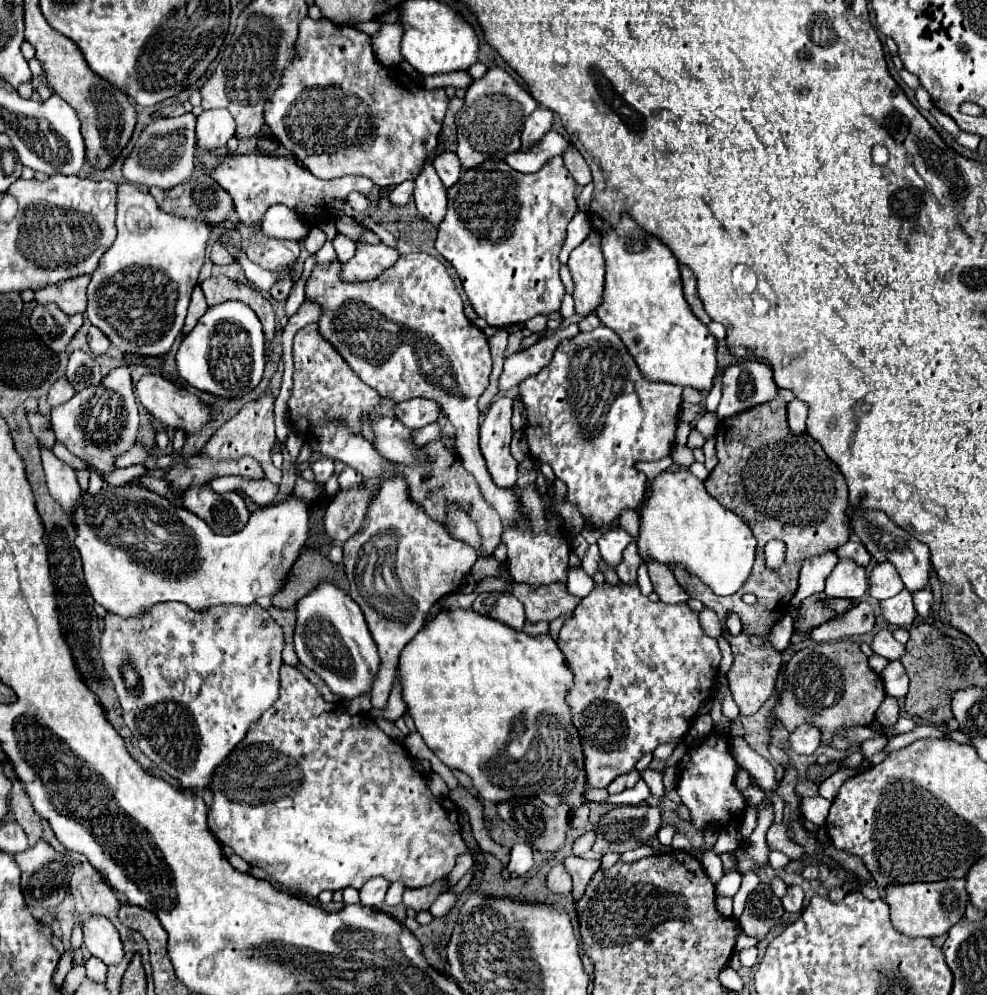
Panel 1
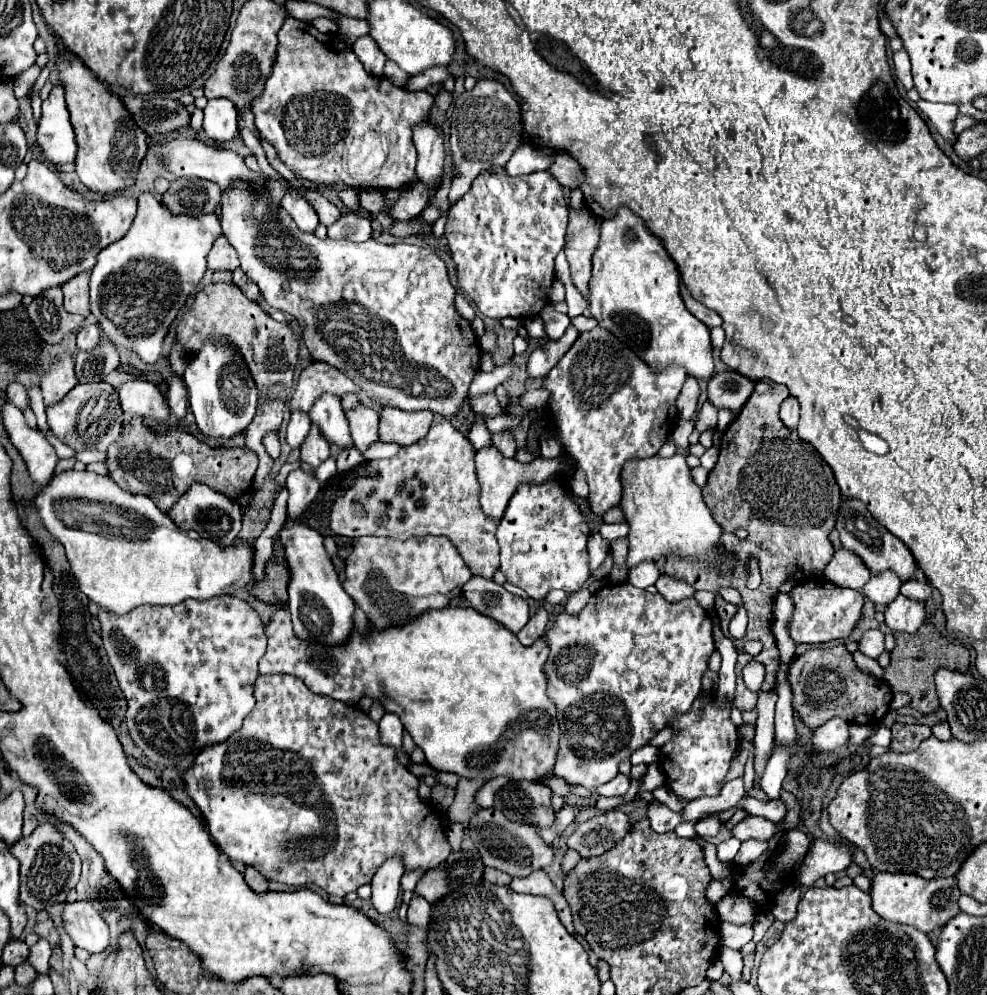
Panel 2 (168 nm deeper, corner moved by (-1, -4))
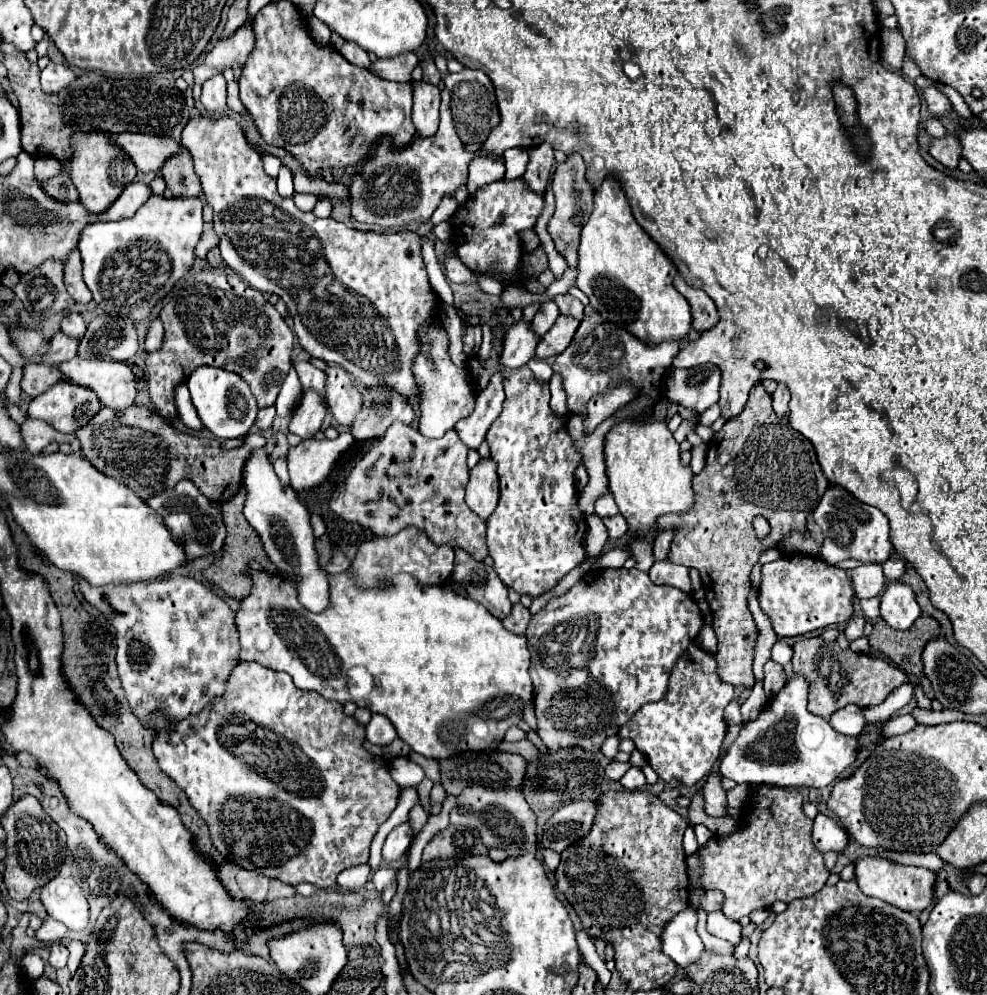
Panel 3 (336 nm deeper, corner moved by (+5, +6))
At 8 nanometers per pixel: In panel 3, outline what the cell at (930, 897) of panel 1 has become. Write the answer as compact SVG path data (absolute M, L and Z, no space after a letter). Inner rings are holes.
M867 856L861 858L855 864L855 880L861 888L863 894L879 898L891 906L897 906L905 912L911 914L919 914L925 908L929 908L935 900L935 884L937 884L937 874L927 870L927 868L919 868L919 866L903 866L903 864L895 864L895 862L887 862L875 856Z

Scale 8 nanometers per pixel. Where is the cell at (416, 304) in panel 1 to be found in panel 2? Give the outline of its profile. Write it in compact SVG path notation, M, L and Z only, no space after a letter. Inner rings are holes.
M235 180L233 188L231 190L227 188L227 192L223 192L219 220L221 220L221 228L223 228L225 238L237 250L237 256L241 260L241 270L259 286L263 300L271 308L279 308L283 312L289 312L299 320L299 324L303 328L303 338L309 338L309 340L303 340L303 342L305 342L307 350L311 352L311 356L317 362L325 362L325 364L345 372L379 406L393 406L393 408L409 410L409 412L411 410L429 410L429 412L445 416L445 418L453 418L461 412L461 406L467 400L469 384L473 380L473 376L479 372L479 344L475 344L477 338L471 330L471 324L465 318L461 318L455 310L455 302L453 302L455 290L449 282L447 268L445 268L443 260L435 254L433 248L421 248L421 246L411 246L411 244L391 244L391 246L387 246L387 244L381 244L373 238L369 238L365 242L331 240L331 238L319 240L313 232L301 232L297 228L297 224L293 222L293 218L285 212L285 208L271 198L271 194L267 194L267 192L259 194L255 190L255 186L247 180Z

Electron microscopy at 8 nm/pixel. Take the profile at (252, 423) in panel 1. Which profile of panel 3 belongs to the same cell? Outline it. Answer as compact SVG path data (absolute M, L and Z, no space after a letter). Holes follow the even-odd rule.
M207 268L197 274L187 274L177 282L177 286L167 294L165 306L161 310L161 320L165 324L165 338L159 352L147 354L147 386L155 410L167 418L177 414L173 402L173 388L183 382L197 366L221 366L225 370L237 372L249 386L257 400L259 408L273 406L279 394L279 388L291 370L291 352L293 352L293 332L285 324L285 318L267 302L267 298L255 288L247 286L235 272L231 270L215 270Z

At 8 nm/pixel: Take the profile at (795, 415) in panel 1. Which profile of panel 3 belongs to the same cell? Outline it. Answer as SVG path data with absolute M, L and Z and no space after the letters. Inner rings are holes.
M779 384L777 390L773 392L773 410L779 414L779 416L785 416L789 412L789 390L785 384Z

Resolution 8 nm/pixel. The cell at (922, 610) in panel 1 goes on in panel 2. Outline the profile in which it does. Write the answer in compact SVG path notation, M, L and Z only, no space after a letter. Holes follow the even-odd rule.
M911 578L901 584L901 594L919 602L925 602L931 596L931 586L919 578Z

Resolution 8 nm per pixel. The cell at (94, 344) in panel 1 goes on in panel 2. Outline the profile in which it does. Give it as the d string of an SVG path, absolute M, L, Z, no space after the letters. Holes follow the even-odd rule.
M89 324L79 328L77 332L77 348L79 350L93 350L99 346L99 326Z

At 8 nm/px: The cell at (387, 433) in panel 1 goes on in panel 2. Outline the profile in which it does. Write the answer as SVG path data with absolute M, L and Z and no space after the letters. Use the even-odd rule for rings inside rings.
M355 406L351 410L345 410L351 438L357 450L367 450L371 442L377 442L377 426L379 426L379 414L369 406Z

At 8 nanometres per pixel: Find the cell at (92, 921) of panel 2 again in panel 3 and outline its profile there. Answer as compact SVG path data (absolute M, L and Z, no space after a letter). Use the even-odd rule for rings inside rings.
M57 876L41 890L41 902L51 918L81 932L89 924L89 904L73 878Z

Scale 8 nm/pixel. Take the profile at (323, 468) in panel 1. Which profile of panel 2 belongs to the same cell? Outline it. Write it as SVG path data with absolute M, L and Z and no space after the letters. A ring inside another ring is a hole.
M311 424L311 430L303 440L303 444L299 446L299 450L301 460L305 460L311 468L317 468L323 460L329 458L329 442L323 438L319 428L315 428L315 424Z

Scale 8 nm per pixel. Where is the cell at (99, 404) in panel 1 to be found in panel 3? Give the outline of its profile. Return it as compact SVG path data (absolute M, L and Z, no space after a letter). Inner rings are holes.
M69 380L57 382L53 388L33 398L29 416L49 422L63 434L73 434L85 426L101 410L101 400L87 386L77 386Z

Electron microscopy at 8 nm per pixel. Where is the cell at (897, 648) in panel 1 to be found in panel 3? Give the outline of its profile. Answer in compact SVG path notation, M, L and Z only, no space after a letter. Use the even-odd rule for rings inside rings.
M853 616L853 618L847 622L847 626L845 626L845 636L847 636L847 640L853 642L853 640L861 638L861 636L863 636L863 628L865 628L865 618Z

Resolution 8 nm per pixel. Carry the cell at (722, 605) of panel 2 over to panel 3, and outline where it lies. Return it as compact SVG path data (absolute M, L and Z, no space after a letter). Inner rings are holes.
M757 382L749 392L743 412L729 418L709 440L705 468L693 478L695 510L657 520L659 532L675 528L667 558L673 564L699 570L703 578L705 598L713 614L713 630L719 640L715 660L723 682L753 688L751 666L759 632L747 608L751 568L767 548L779 546L787 534L799 532L809 536L807 516L817 508L827 488L829 482L817 462L813 444L793 430L787 418L779 418L773 412L771 394ZM725 506L731 506L731 510L723 510ZM753 516L765 516L771 524L771 534L765 542L753 532ZM745 636L749 640L743 640Z

